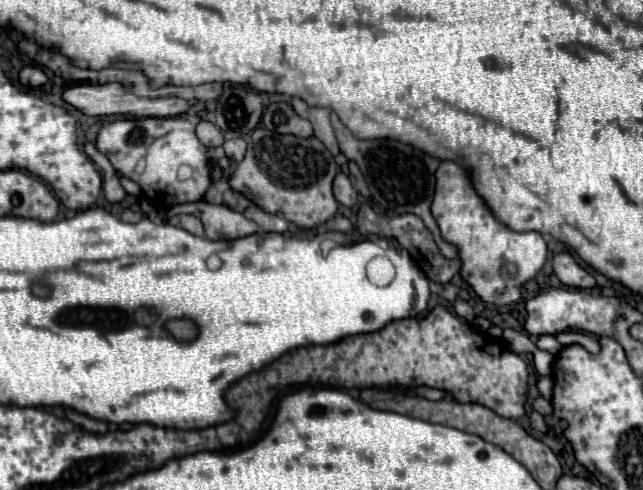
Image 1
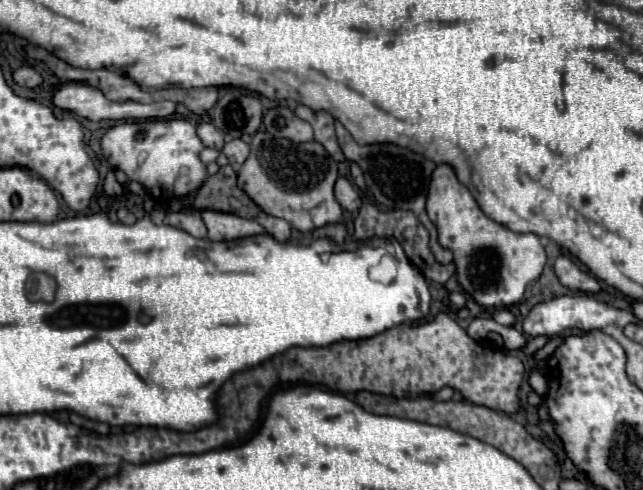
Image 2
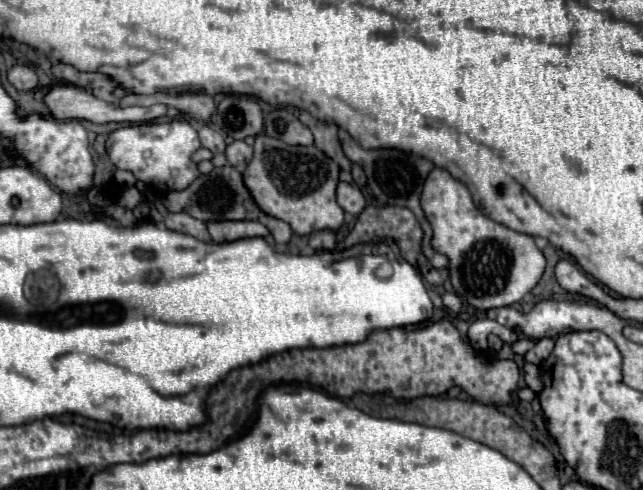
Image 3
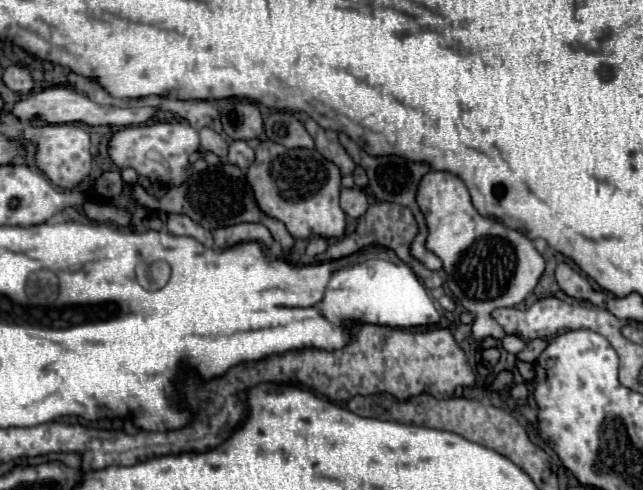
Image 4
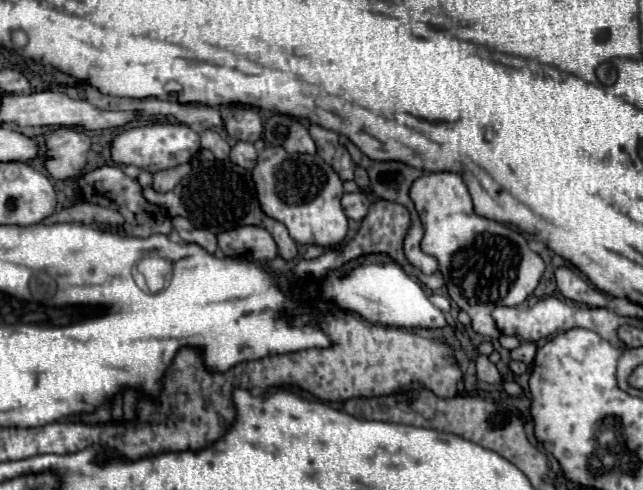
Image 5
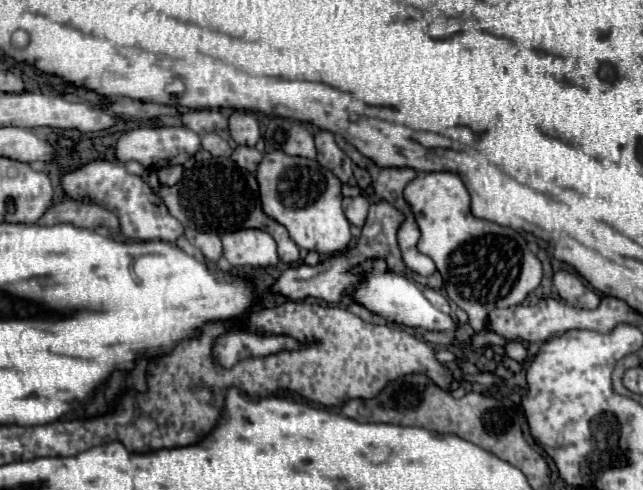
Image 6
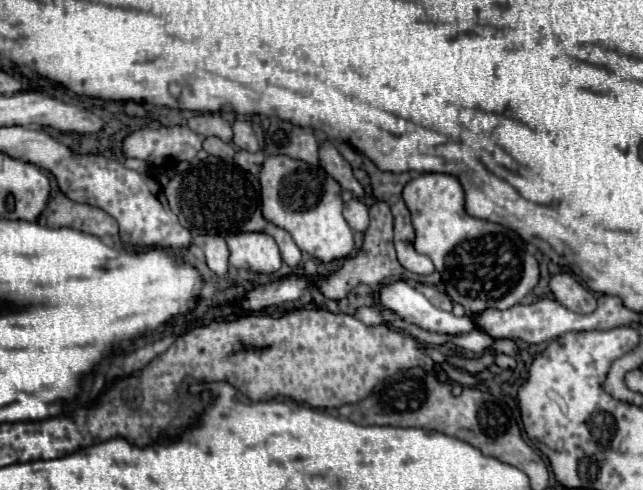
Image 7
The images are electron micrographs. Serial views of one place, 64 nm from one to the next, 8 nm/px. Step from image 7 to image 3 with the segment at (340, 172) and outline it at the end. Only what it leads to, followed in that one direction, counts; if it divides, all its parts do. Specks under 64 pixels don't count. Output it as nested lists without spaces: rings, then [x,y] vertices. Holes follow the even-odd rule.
[[[302,112],[300,114],[300,122],[306,124],[312,134],[314,134],[314,144],[332,160],[336,160],[336,164],[342,168],[342,170],[350,170],[352,168],[352,162],[344,156],[342,152],[342,146],[338,142],[338,128],[334,124],[324,124],[316,118],[312,118],[308,112]]]

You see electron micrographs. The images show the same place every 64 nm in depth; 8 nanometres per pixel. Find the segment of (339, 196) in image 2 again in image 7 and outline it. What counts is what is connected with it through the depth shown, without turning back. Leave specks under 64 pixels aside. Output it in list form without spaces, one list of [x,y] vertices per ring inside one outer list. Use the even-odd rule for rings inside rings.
[[[356,198],[344,204],[344,218],[354,232],[366,232],[368,228],[368,206]]]

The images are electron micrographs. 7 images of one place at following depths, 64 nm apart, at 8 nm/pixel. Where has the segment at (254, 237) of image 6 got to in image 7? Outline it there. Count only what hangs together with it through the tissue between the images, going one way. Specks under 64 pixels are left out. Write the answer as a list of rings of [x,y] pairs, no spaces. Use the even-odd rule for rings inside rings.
[[[264,232],[234,234],[228,238],[230,264],[256,274],[272,274],[282,266],[282,254],[272,236]]]

